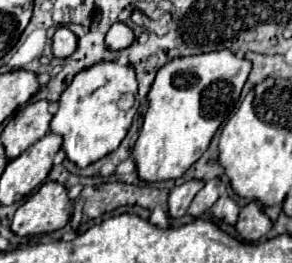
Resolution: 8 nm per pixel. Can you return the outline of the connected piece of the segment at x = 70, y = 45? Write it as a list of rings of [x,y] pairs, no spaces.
[[[58,27],[52,37],[52,53],[58,59],[70,57],[76,51],[76,35],[68,27]]]

